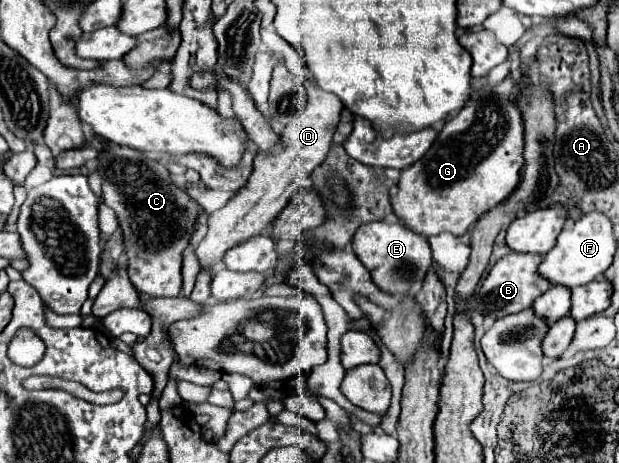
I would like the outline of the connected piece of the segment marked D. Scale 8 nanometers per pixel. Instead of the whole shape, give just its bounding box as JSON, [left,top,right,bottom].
[195,80,343,272]

